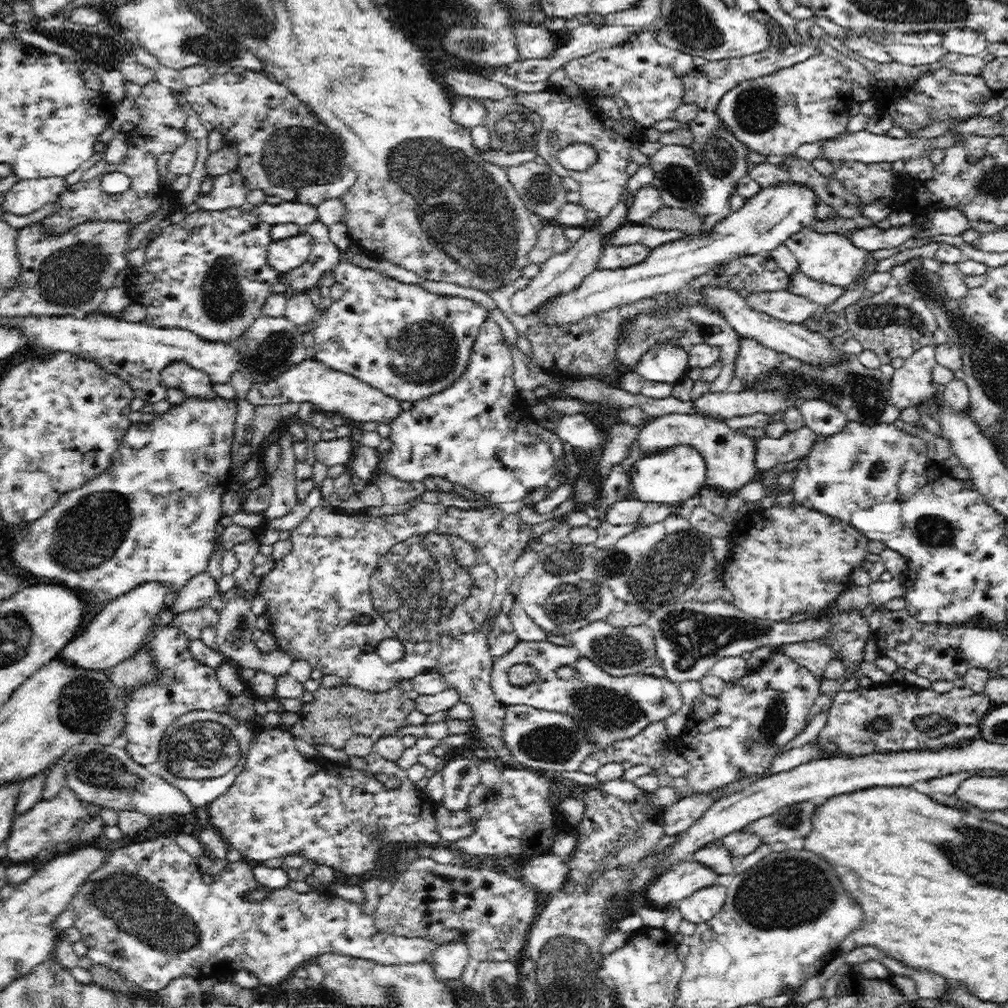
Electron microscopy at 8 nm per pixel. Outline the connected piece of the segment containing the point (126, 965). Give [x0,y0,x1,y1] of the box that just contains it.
[68,838,432,993]

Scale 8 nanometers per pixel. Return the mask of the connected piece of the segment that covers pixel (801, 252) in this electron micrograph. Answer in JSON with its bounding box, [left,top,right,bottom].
[784,227,867,286]

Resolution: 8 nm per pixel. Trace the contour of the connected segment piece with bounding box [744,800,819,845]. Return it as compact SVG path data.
M806 800L779 808L768 816L754 820L745 832L759 837L760 843L790 842L795 838L804 838L811 831L811 816L817 801Z

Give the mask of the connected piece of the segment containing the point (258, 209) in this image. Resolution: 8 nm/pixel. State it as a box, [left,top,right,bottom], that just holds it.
[252,201,318,228]

